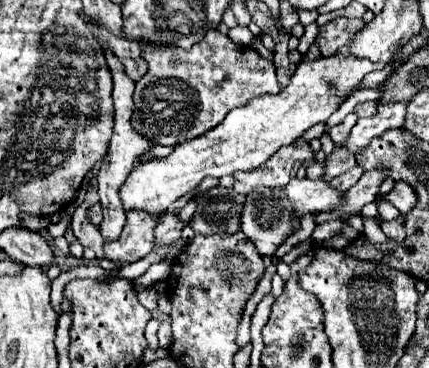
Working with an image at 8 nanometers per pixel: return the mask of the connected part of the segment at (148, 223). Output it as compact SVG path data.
M129 210L119 240L103 244L105 258L119 266L145 258L145 254L153 250L153 236L157 224L159 218L151 218L151 214L143 214L143 210Z

